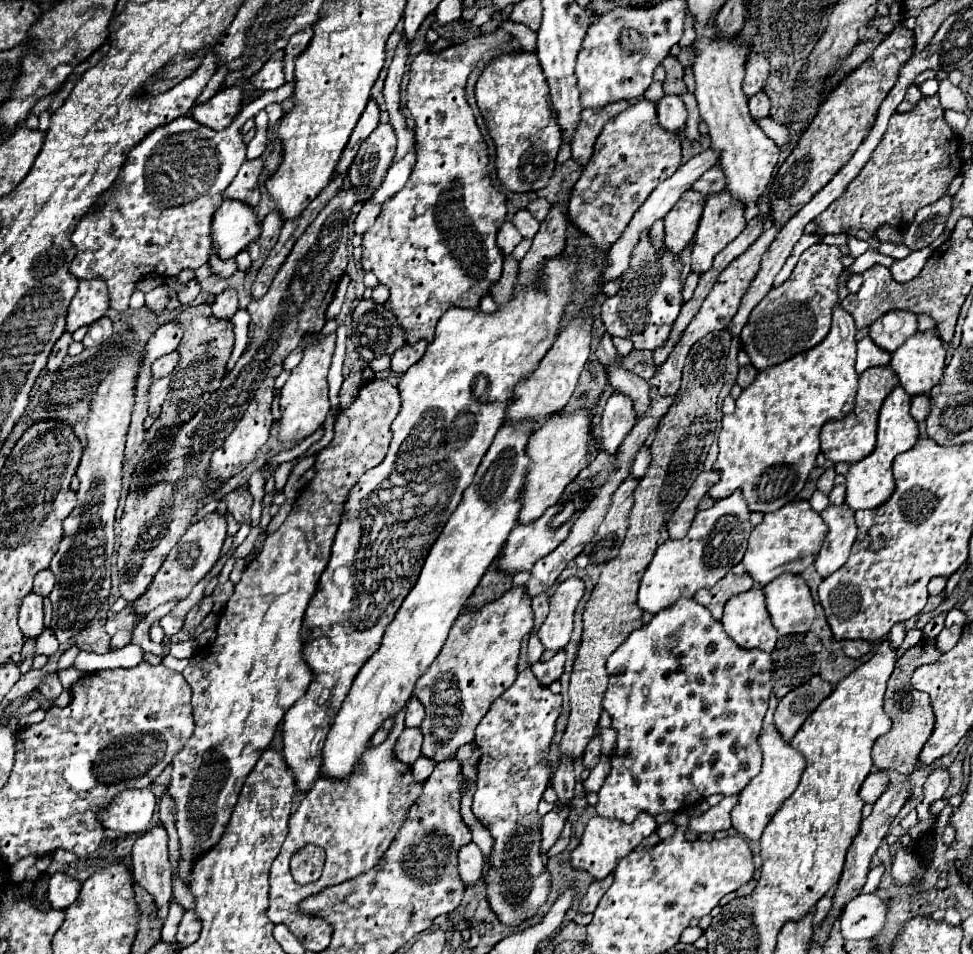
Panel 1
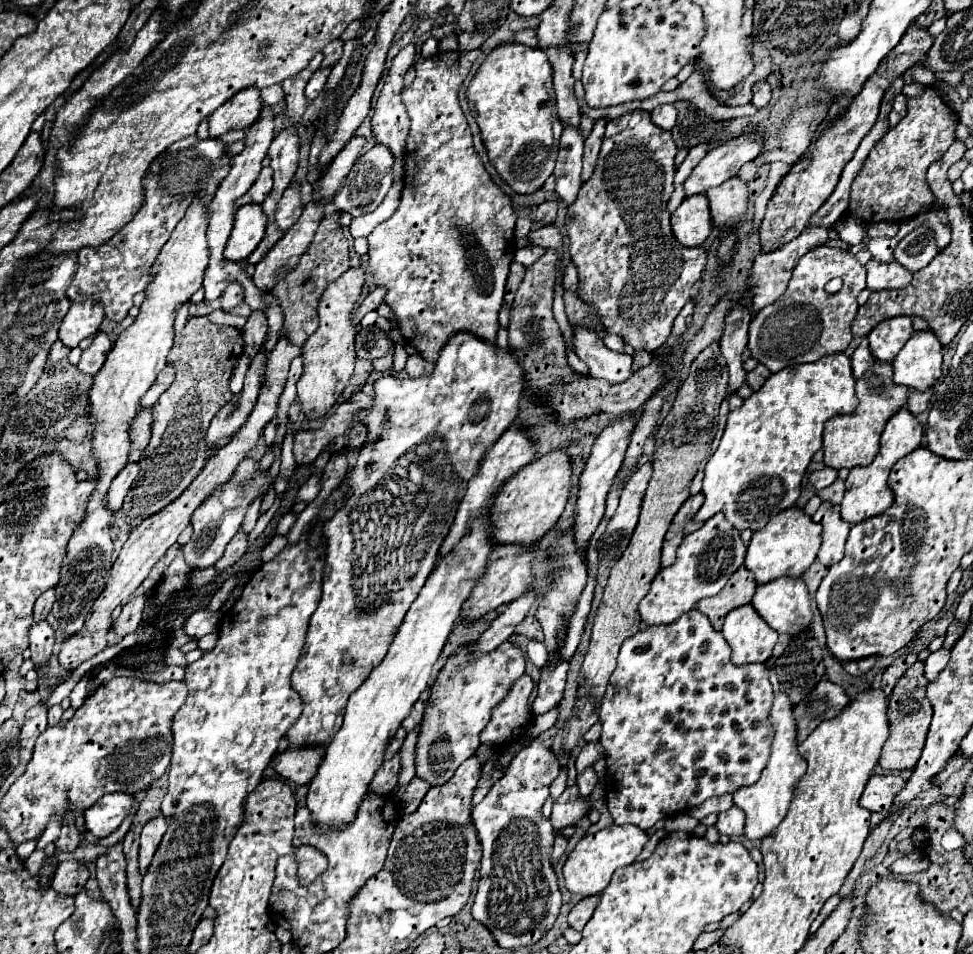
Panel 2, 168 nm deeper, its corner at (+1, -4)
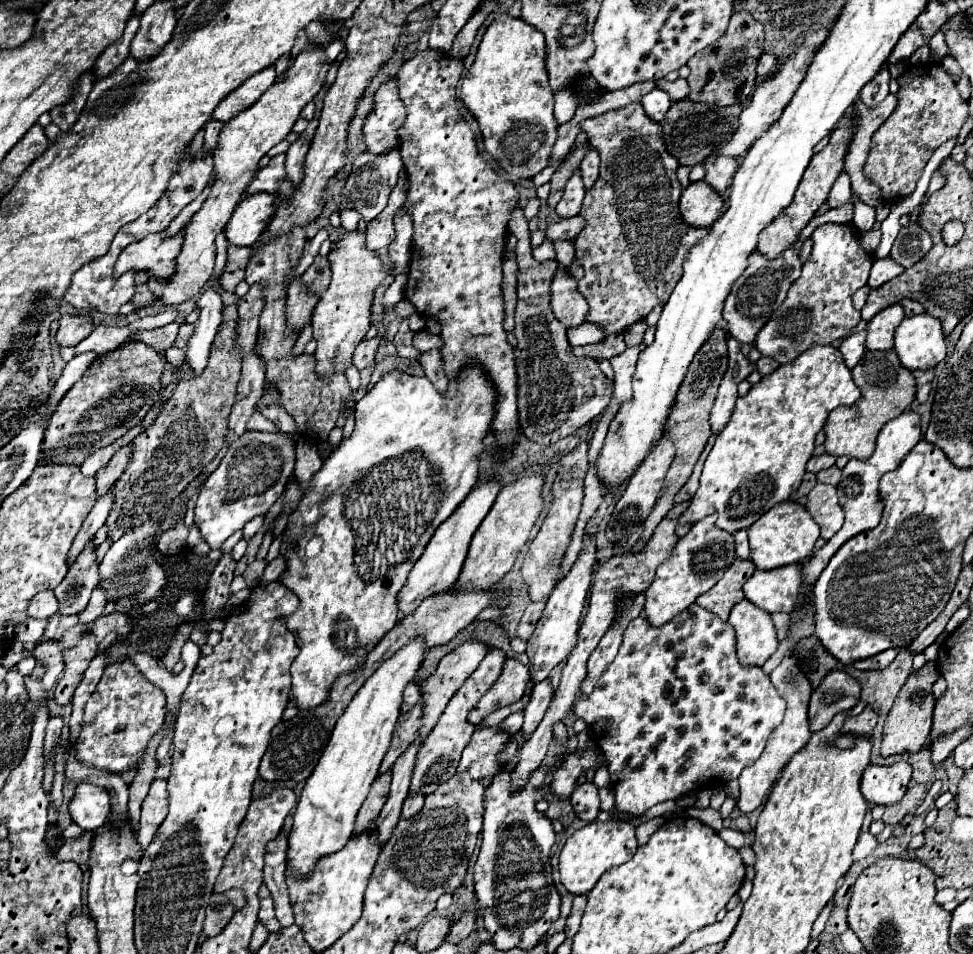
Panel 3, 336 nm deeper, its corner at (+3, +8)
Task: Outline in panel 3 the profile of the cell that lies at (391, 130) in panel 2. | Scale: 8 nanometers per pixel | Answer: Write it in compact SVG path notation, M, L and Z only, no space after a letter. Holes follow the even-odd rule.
M391 76L387 84L375 92L375 106L369 112L363 132L369 152L383 152L399 144L397 130L405 120L405 104L399 98L397 76Z

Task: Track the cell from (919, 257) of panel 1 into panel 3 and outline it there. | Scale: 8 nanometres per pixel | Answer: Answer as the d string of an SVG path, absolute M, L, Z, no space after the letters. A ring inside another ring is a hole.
M885 256L885 258L875 258L873 260L873 266L871 266L871 274L869 274L869 286L871 288L879 288L881 284L889 282L891 278L899 276L905 268L899 266L891 256Z

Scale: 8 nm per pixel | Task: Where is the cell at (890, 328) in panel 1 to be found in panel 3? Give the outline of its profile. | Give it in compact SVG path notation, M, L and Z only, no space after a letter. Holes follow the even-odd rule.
M893 304L893 306L881 310L867 324L865 346L869 350L891 350L893 348L893 334L903 318L905 318L905 312L903 312L901 304Z

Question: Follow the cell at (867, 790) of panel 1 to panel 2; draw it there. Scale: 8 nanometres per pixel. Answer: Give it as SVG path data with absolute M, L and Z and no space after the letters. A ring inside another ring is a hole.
M871 776L859 804L871 812L889 814L889 808L893 806L893 796L905 788L907 780L899 776Z

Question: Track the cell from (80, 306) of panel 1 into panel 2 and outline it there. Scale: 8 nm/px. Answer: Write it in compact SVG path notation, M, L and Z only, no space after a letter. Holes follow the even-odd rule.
M87 300L83 304L71 304L67 316L61 322L59 328L59 340L67 346L67 348L75 348L79 346L79 342L83 338L91 338L99 332L99 324L105 318L103 314L103 306Z

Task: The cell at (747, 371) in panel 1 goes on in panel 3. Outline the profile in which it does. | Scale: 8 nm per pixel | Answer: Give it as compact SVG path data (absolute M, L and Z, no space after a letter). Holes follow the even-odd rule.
M759 358L759 360L755 362L755 370L757 370L761 376L771 374L777 366L779 366L779 364L777 364L773 358Z

